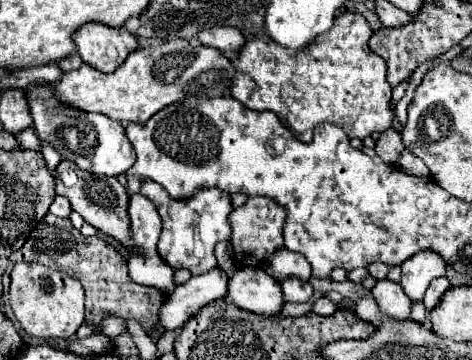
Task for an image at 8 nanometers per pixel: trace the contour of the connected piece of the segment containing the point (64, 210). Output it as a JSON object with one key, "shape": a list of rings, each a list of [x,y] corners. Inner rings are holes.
{"shape":[[[56,196],[54,202],[52,202],[52,206],[50,206],[50,212],[52,212],[54,216],[68,218],[68,216],[70,216],[70,204],[68,204],[68,200],[66,200],[64,196]]]}

